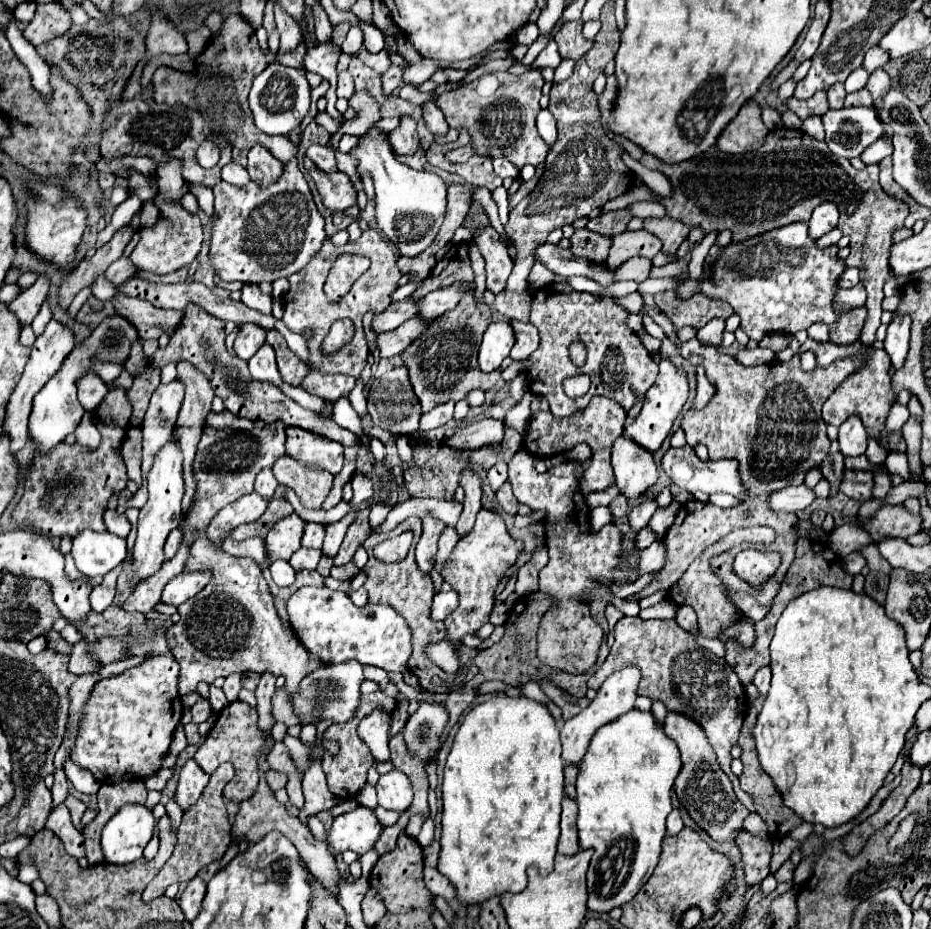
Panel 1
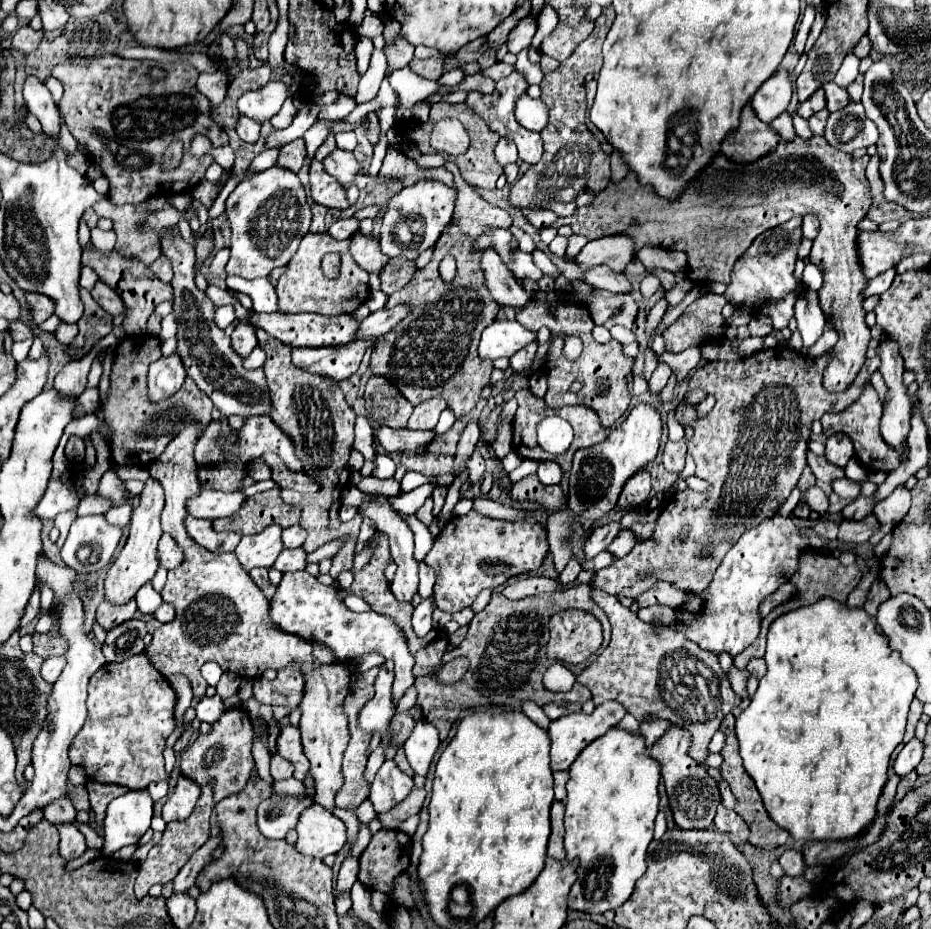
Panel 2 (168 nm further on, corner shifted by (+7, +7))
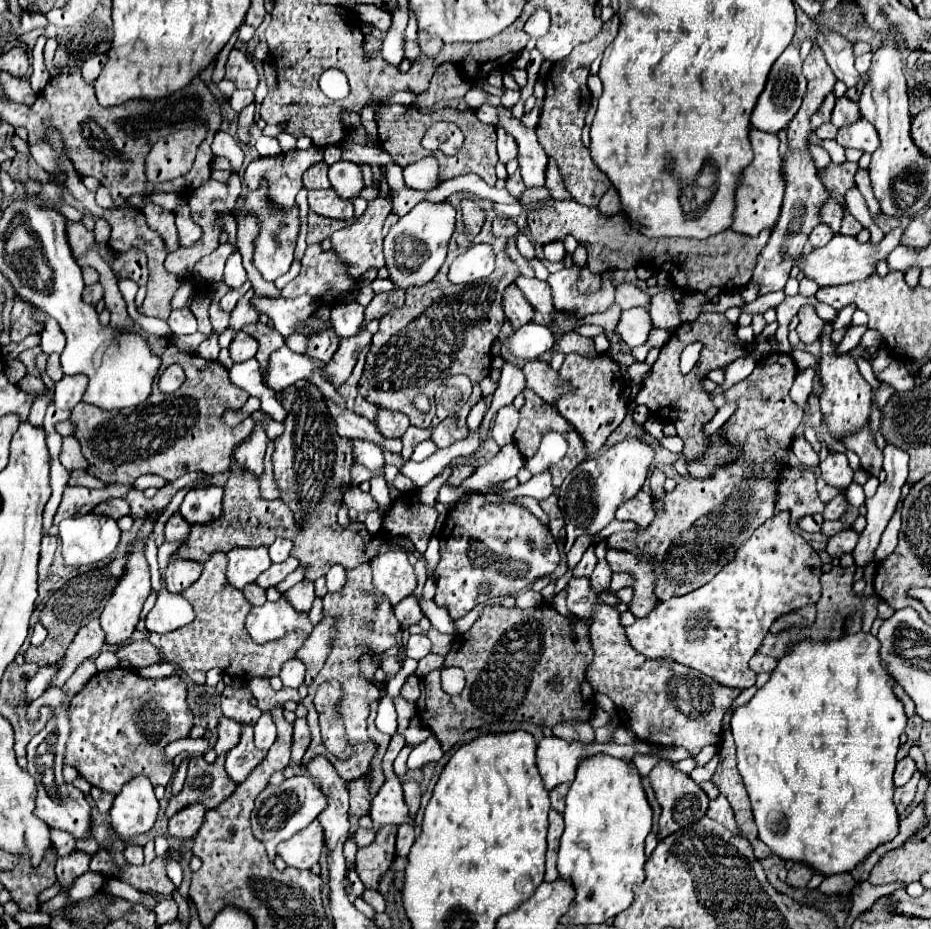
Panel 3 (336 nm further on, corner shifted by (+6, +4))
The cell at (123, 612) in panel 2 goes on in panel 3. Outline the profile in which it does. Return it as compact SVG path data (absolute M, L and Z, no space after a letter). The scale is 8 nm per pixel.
M92 619L88 625L84 625L78 635L74 637L74 641L70 643L66 655L64 655L64 665L60 665L58 673L52 677L50 681L50 687L56 687L56 685L64 685L66 679L76 671L76 667L90 659L92 655L100 653L102 651L102 645L104 645L104 631L100 627L100 621L98 619Z

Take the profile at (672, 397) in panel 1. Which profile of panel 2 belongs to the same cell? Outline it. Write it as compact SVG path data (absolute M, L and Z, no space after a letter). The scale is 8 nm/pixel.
M637 404L621 424L609 430L605 442L591 448L579 448L573 456L573 468L569 476L569 508L587 520L599 520L603 514L607 514L617 504L619 492L627 478L655 460L661 430L663 420L657 408L653 404Z

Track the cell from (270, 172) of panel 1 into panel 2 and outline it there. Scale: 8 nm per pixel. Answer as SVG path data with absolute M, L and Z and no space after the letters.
M241 116L237 122L237 134L245 142L259 142L259 130L261 130L261 126L247 116Z

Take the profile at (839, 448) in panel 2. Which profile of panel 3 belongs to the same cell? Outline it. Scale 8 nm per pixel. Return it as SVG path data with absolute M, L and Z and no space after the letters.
M830 453L828 459L820 463L820 469L822 469L822 479L840 491L846 491L848 485L852 483L854 471L850 469L842 453Z

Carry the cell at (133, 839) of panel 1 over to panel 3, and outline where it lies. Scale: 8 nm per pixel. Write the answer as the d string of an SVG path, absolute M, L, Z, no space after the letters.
M134 777L116 795L110 809L112 829L120 837L134 837L152 829L158 815L158 799L146 777Z

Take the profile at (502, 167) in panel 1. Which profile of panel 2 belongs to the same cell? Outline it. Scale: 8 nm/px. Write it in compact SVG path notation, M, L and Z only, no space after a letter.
M501 138L495 146L495 160L501 164L501 166L507 166L511 162L517 162L517 148L511 140L507 138Z

